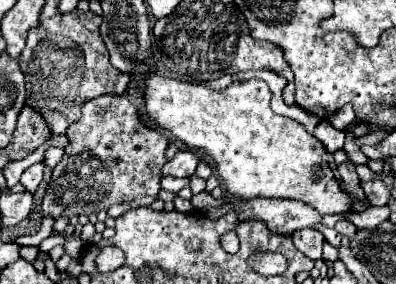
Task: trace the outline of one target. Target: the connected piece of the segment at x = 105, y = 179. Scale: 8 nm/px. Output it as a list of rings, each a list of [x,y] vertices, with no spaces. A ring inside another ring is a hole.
[[[100,95],[100,97],[96,97],[96,99],[90,99],[88,103],[84,103],[80,119],[68,127],[66,137],[68,137],[68,145],[64,147],[64,157],[62,157],[62,161],[54,167],[52,179],[50,179],[48,189],[46,189],[46,195],[44,195],[44,199],[42,199],[44,215],[52,215],[54,219],[58,219],[60,215],[64,215],[64,217],[90,215],[90,213],[98,213],[98,211],[102,211],[102,209],[108,209],[110,205],[116,205],[116,203],[130,203],[130,201],[134,201],[134,199],[138,199],[138,197],[144,197],[144,195],[154,195],[154,197],[156,197],[156,193],[160,191],[160,171],[162,171],[164,163],[168,161],[168,159],[166,159],[168,135],[166,135],[164,131],[160,131],[160,129],[150,129],[150,127],[146,127],[146,125],[140,121],[140,111],[138,111],[138,107],[136,107],[130,99],[126,99],[126,97],[116,97],[116,95]]]

